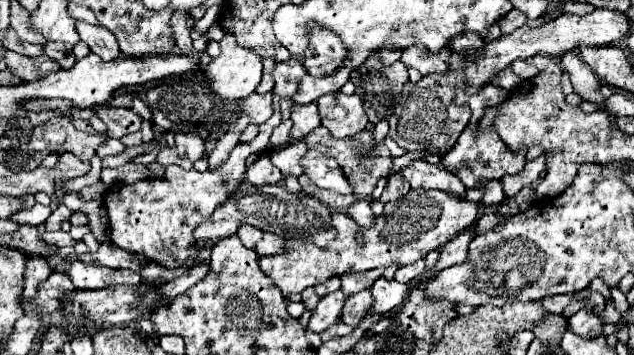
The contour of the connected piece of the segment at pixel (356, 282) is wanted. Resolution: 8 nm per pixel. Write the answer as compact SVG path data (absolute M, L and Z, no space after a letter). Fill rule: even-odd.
M389 265L385 269L371 269L369 273L345 273L345 277L341 277L343 281L343 291L347 295L353 295L361 289L367 289L375 283L377 277L385 277L385 279L393 279L395 271L399 269L399 265Z

